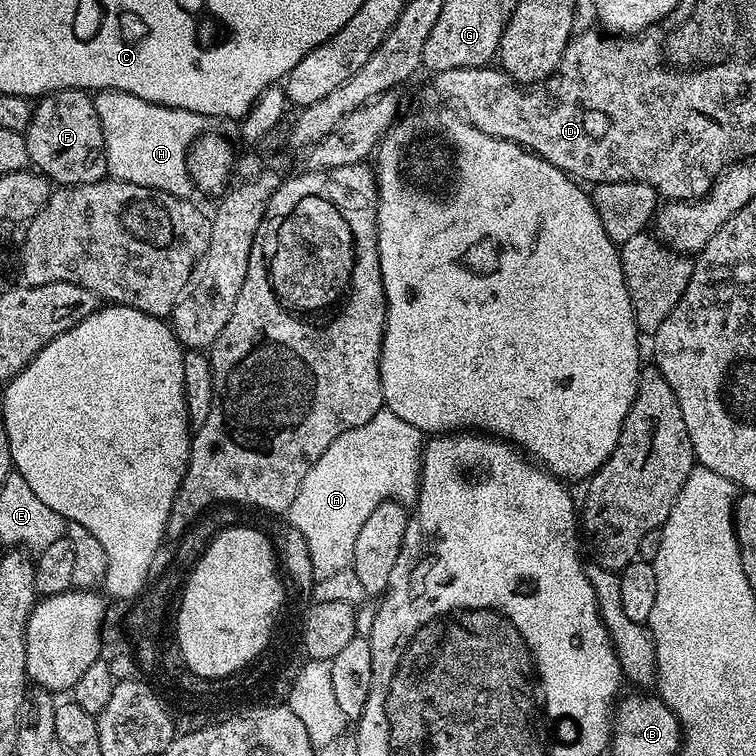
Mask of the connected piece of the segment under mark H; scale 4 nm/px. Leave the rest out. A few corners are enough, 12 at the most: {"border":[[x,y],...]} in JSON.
{"border":[[98,92],[111,179],[193,195],[205,116]]}

